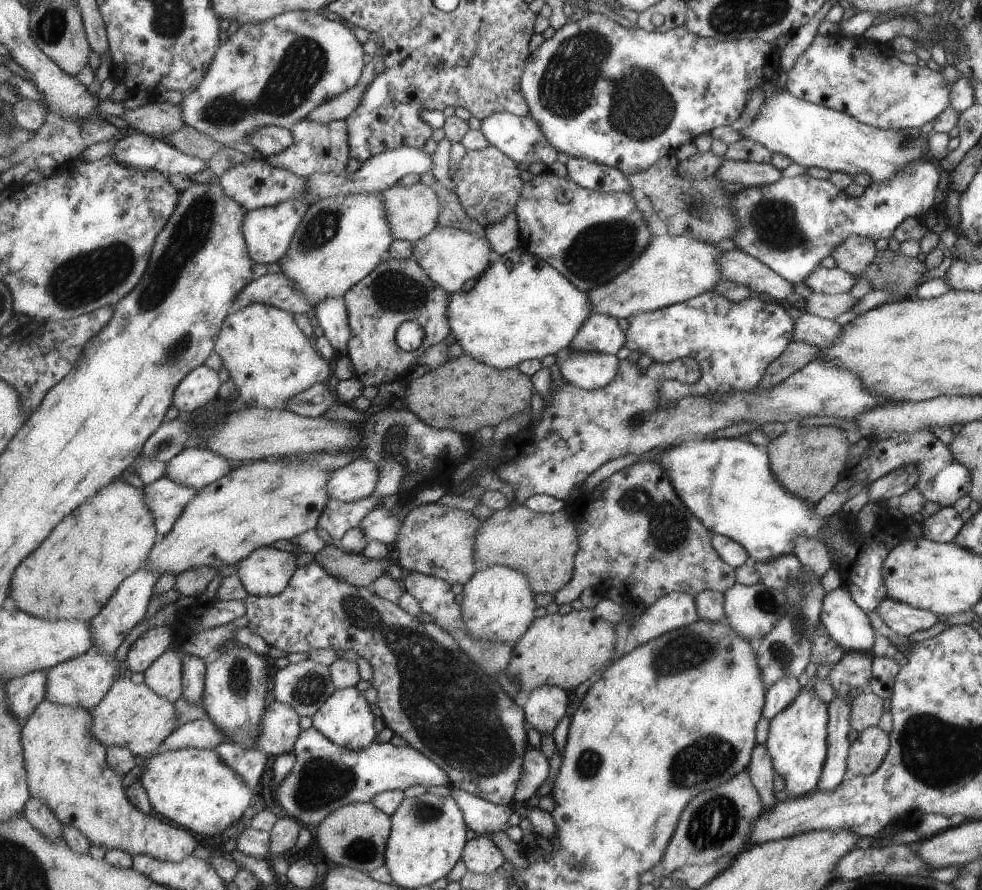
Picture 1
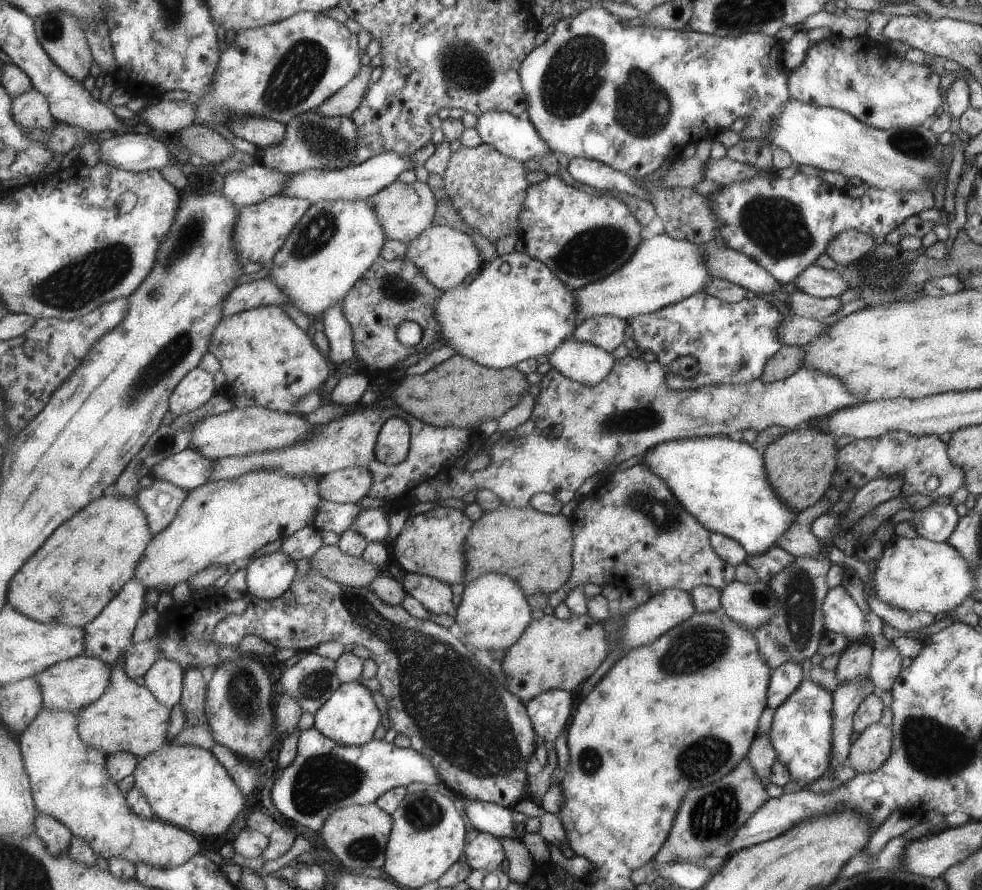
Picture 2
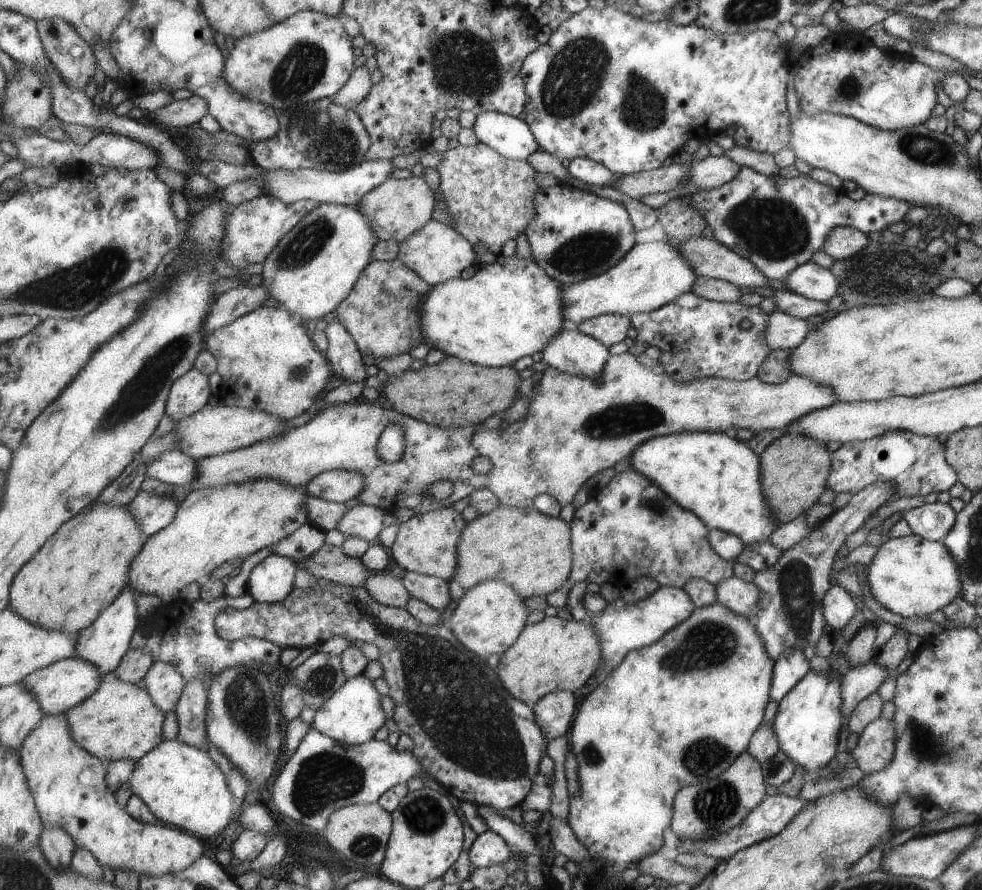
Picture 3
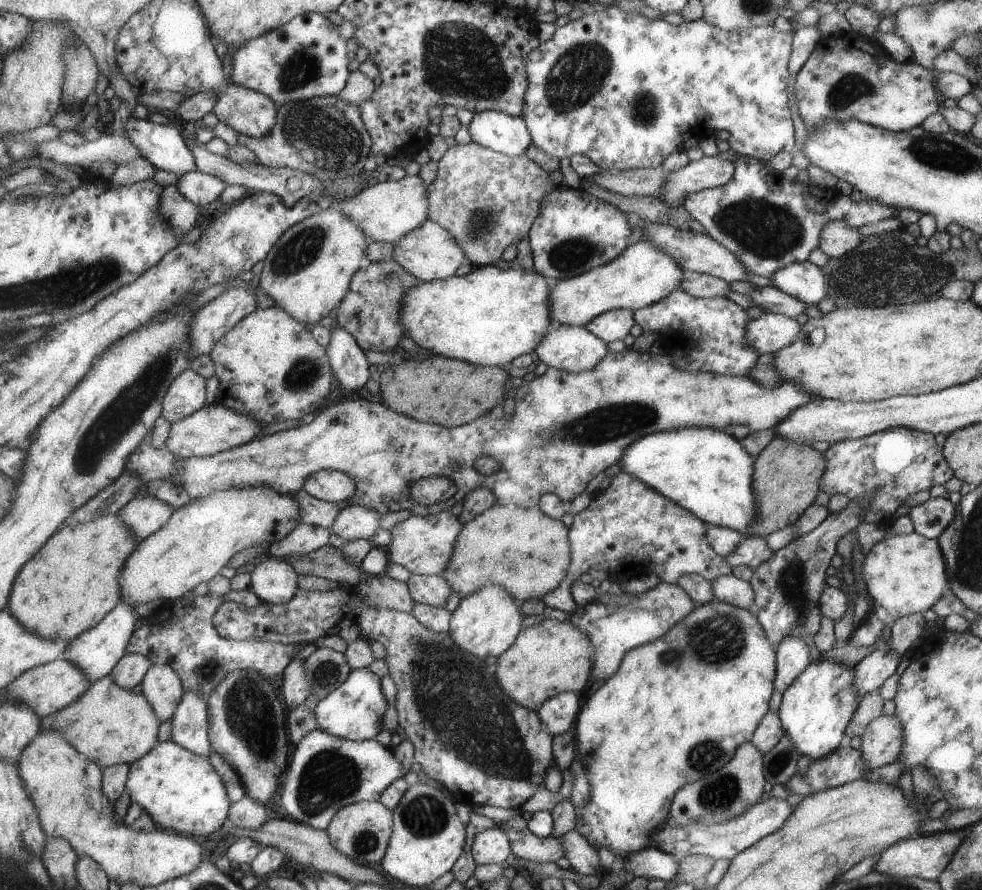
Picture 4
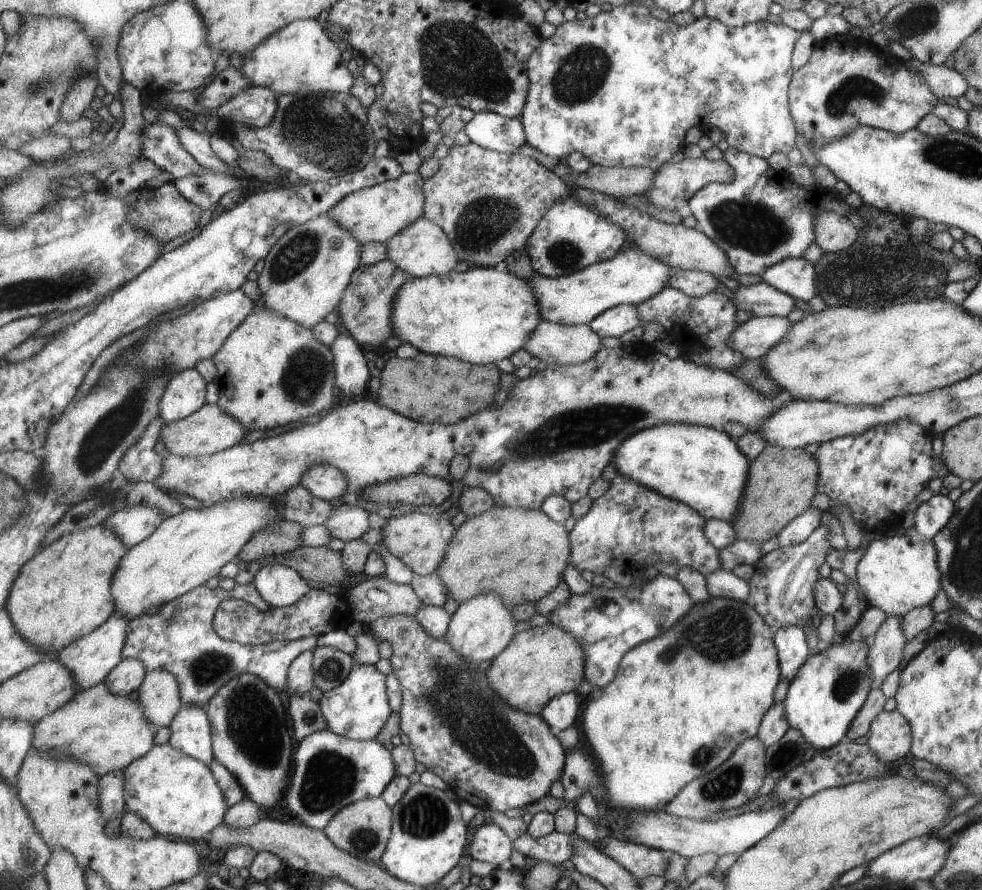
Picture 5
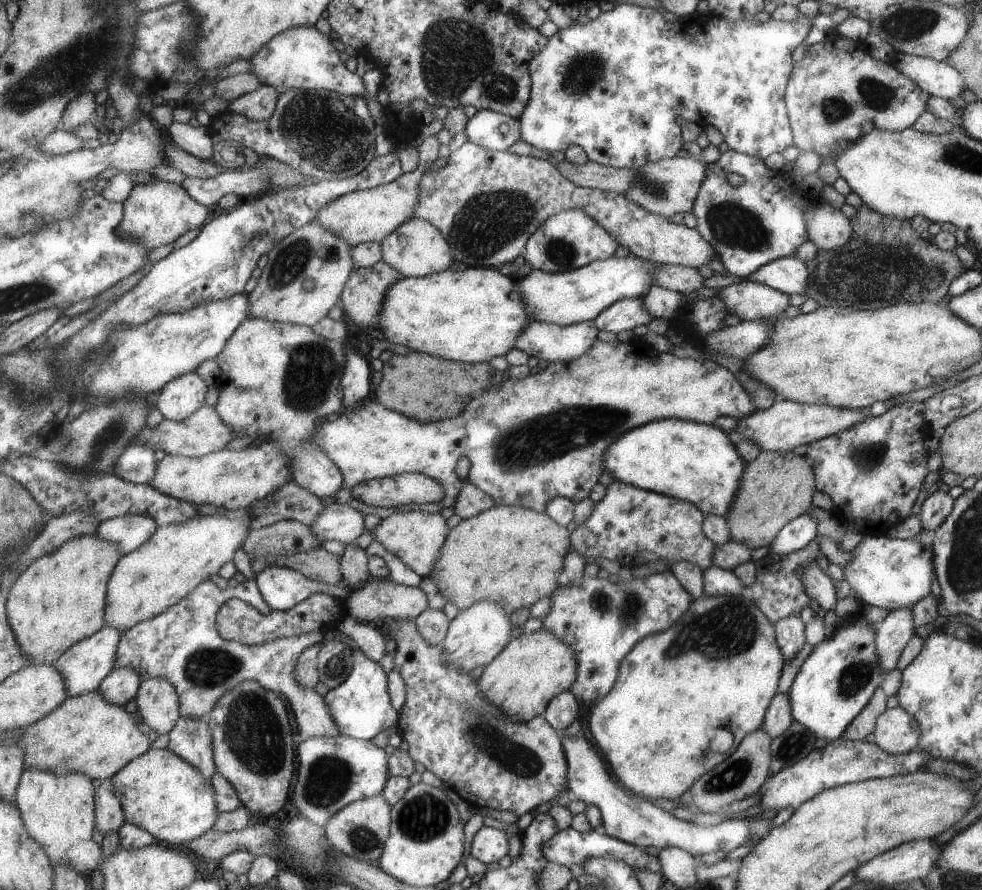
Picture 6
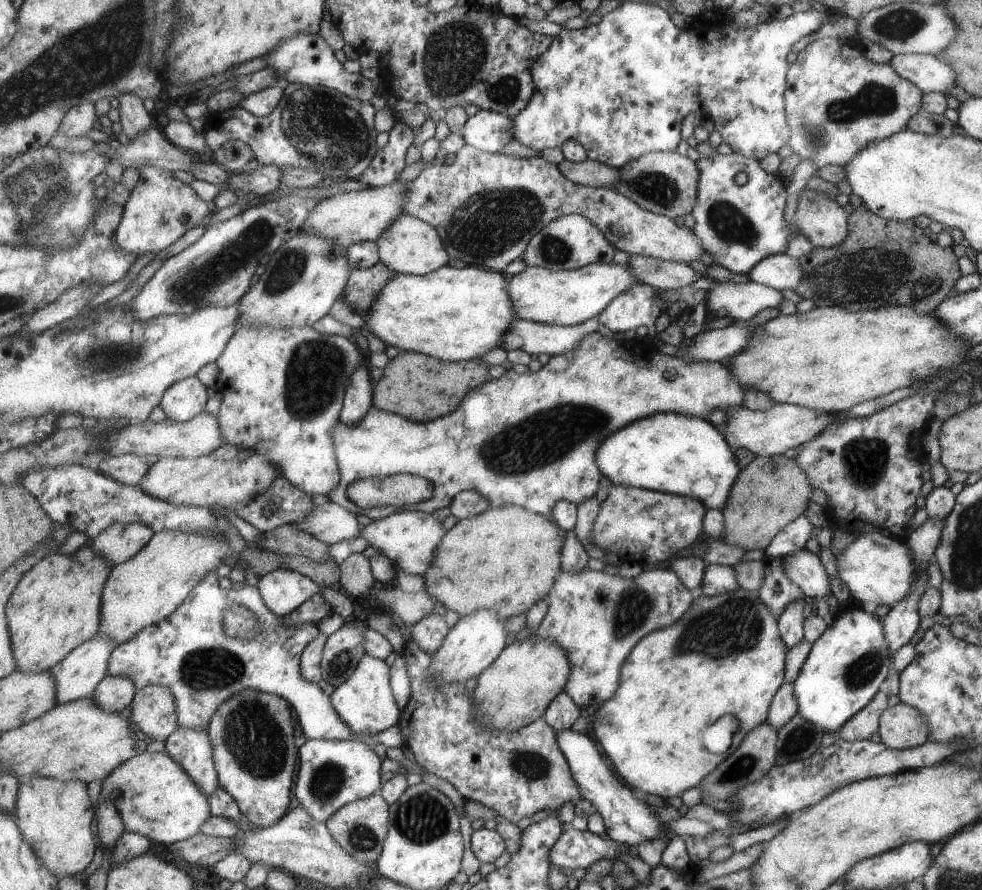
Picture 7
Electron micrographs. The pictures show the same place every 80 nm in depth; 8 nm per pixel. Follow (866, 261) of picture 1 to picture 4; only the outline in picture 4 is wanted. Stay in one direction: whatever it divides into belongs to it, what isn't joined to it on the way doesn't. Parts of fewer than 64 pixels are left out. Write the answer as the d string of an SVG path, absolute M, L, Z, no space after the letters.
M830 220L822 228L818 247L823 254L835 258L853 251L860 242L861 236L855 227L840 220Z

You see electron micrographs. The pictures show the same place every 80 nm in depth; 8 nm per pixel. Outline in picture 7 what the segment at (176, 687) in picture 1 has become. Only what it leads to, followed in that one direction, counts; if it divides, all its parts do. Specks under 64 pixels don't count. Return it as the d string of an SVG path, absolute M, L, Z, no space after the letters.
M151 684L138 689L131 704L131 722L148 740L168 739L178 729L178 706L173 693Z

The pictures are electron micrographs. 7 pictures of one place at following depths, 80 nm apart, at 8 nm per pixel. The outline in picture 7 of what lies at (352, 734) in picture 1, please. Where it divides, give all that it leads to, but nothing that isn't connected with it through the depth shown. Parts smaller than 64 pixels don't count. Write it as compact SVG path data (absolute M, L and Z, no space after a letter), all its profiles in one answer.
M367 653L359 663L357 670L346 683L336 687L330 696L339 716L360 735L378 735L392 726L399 725L402 710L395 702L391 690L391 668L383 659Z

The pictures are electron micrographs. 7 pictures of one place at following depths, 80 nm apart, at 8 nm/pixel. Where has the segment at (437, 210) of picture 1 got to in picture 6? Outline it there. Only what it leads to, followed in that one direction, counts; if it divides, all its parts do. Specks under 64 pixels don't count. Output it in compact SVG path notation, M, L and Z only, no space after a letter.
M435 128L428 130L417 146L420 152L420 165L413 172L404 173L397 180L374 189L361 189L341 195L323 207L315 221L323 224L331 232L338 233L352 245L358 245L365 241L381 243L400 224L416 216L422 176L439 158L441 144L435 134Z

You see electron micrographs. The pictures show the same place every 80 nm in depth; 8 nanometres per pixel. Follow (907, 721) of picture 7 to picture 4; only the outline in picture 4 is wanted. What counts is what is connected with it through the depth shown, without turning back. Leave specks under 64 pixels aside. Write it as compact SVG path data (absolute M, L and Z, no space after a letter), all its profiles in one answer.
M895 714L876 716L863 731L861 740L858 748L867 770L889 764L902 750L903 724Z

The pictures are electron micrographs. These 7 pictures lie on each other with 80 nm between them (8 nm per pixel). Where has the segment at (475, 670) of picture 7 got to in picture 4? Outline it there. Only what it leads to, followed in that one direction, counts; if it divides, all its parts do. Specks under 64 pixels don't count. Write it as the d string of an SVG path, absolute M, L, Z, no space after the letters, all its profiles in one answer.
M499 586L480 588L473 595L462 598L457 608L452 612L449 634L456 643L476 657L500 657L508 648L511 648L518 639L519 633L524 629L521 612L521 603L511 598L511 594Z

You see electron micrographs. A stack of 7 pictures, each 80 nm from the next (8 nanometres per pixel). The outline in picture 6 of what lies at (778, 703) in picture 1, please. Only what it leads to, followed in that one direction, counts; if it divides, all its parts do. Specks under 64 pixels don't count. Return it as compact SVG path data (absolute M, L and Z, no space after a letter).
M788 614L773 622L774 636L782 652L784 662L791 660L805 642L804 625L799 615Z

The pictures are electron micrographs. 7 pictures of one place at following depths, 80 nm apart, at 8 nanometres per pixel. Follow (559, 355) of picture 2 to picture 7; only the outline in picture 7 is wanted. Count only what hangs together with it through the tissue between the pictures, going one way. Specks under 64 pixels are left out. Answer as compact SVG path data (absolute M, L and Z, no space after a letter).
M594 316L578 325L548 325L515 318L506 332L501 347L508 352L521 349L531 354L548 354L550 357L573 351L587 335L599 330L600 318Z

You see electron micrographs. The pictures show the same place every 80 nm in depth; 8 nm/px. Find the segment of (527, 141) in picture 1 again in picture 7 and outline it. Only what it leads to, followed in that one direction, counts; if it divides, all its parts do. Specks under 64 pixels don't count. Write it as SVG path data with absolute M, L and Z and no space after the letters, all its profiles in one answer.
M481 109L469 117L463 135L467 144L482 151L499 153L514 139L514 122L500 112Z

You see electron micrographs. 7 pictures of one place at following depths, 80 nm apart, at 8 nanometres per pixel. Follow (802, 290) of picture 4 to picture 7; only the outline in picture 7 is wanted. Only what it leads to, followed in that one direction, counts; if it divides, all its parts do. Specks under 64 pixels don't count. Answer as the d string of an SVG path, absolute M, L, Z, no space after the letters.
M784 252L766 256L750 268L749 280L781 291L792 289L802 278L802 270L796 259Z

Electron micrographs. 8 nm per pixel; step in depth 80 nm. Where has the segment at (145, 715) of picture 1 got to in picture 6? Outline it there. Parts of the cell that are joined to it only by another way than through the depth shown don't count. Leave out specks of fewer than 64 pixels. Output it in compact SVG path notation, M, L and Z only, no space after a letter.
M99 689L78 697L69 697L41 720L19 730L22 734L20 740L25 753L24 767L53 772L56 775L78 773L88 776L91 780L97 778L104 781L113 778L134 758L151 750L151 742L154 738L154 735L141 722L140 716L137 713L125 712L123 706L111 704L111 701L105 700Z

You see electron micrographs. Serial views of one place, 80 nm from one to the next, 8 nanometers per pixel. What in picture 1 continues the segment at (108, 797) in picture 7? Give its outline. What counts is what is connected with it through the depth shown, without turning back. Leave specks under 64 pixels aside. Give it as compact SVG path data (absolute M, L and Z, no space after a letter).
M187 748L161 752L157 756L151 756L149 760L141 761L140 764L142 766L140 780L147 788L154 813L195 834L203 836L221 834L227 826L237 822L245 814L245 810L251 806L255 790L214 749Z

